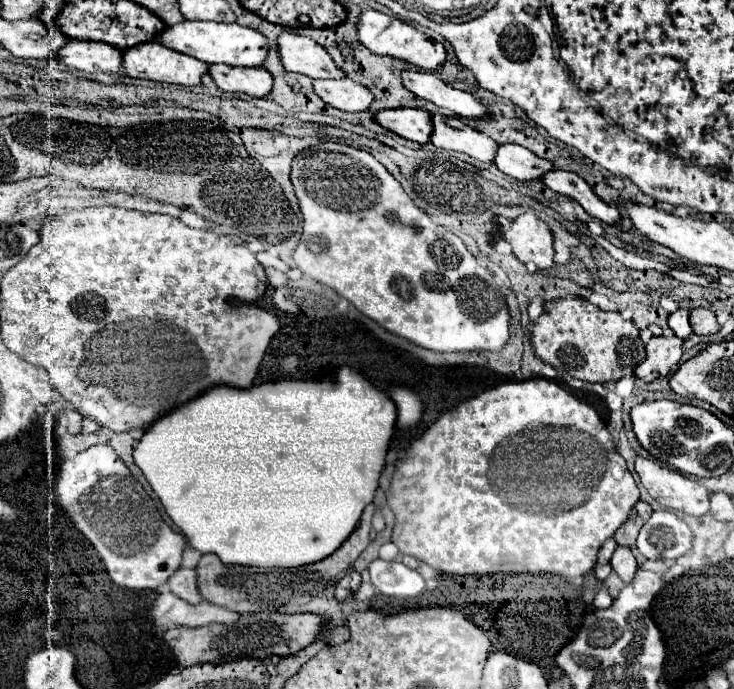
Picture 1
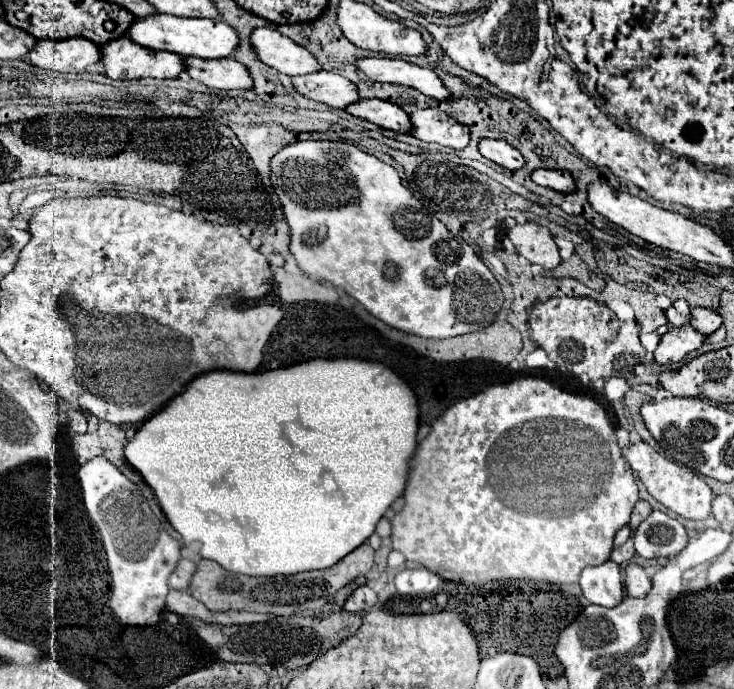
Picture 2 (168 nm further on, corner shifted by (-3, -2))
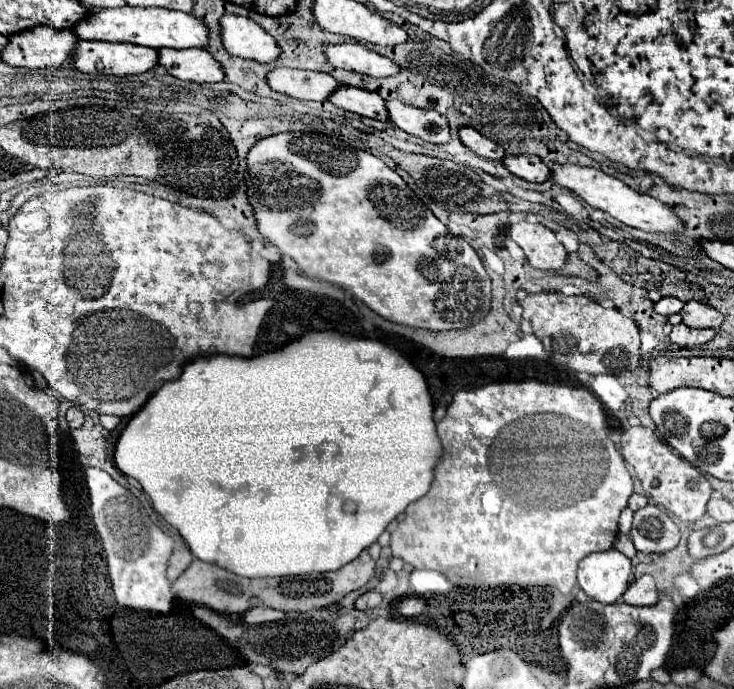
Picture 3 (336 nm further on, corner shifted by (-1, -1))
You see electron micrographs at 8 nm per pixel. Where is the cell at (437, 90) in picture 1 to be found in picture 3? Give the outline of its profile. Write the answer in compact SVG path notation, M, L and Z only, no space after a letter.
M354 41L336 43L336 45L328 43L328 45L322 45L322 51L326 53L328 61L340 69L366 73L372 77L386 77L400 71L400 67L394 61L378 55L376 51L368 49L362 43L354 43Z

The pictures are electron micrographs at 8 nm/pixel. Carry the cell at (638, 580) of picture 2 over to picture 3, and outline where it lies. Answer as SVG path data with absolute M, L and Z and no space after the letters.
M642 575L634 583L630 583L630 587L622 595L622 599L628 605L642 605L642 607L654 605L658 601L658 591L656 591L654 579L650 575Z

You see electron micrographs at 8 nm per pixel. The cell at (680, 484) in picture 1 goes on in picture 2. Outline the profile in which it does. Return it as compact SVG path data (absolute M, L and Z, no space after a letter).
M640 442L634 444L630 448L622 450L624 458L628 460L628 464L632 466L632 470L640 476L640 480L644 482L646 490L668 510L672 510L674 514L688 518L688 520L704 520L706 516L710 516L710 504L712 504L712 490L708 488L708 484L696 476L690 468L682 466L682 464L674 464L670 462L664 454L652 450L648 444Z

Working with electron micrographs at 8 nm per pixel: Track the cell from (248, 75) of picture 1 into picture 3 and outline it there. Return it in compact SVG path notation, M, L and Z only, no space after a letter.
M158 49L158 65L166 69L166 73L182 81L224 81L222 67L218 65L218 61L212 59L212 55L206 49Z

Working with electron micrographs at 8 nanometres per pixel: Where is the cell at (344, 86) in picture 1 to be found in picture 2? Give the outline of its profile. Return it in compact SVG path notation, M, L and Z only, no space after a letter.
M322 70L316 74L296 76L292 80L300 94L304 94L310 100L324 102L336 110L344 110L348 108L348 104L356 104L356 100L360 100L356 84L334 72Z

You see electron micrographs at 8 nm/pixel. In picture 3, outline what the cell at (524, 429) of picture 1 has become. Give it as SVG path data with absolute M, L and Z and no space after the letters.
M525 379L524 381L504 381L504 383L490 383L490 385L484 385L484 387L478 387L478 389L472 389L472 391L458 391L452 399L452 403L448 405L448 411L446 411L446 417L438 423L438 437L442 441L442 447L444 447L444 457L442 461L438 463L436 467L436 479L430 487L430 493L422 499L418 499L416 503L412 503L406 513L404 513L404 519L398 523L396 531L392 533L392 539L390 539L390 549L392 549L392 555L394 557L400 557L404 563L412 565L414 569L432 569L432 571L438 571L442 575L446 575L454 585L460 585L460 587L498 587L498 585L520 585L520 587L530 587L530 585L548 585L548 587L556 587L558 591L562 593L570 593L576 585L576 569L578 569L578 563L580 559L584 559L586 555L594 553L594 551L608 551L614 541L616 541L616 533L618 533L618 517L620 517L620 511L628 505L628 497L632 495L632 477L626 469L626 463L622 459L622 455L616 451L610 435L608 435L608 425L606 425L606 417L604 417L604 407L602 403L596 399L596 395L592 395L586 387L571 387L562 385L559 383L546 383L535 379Z

